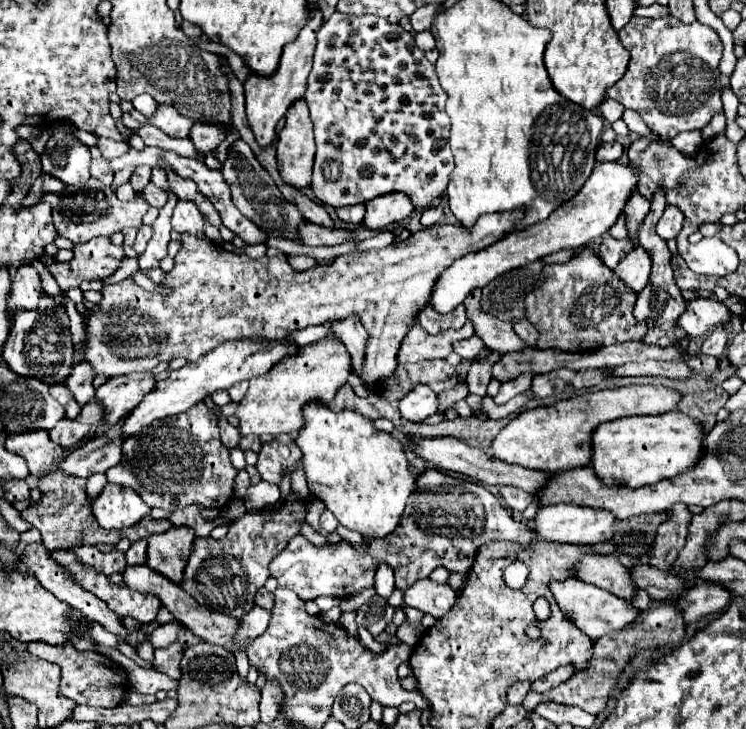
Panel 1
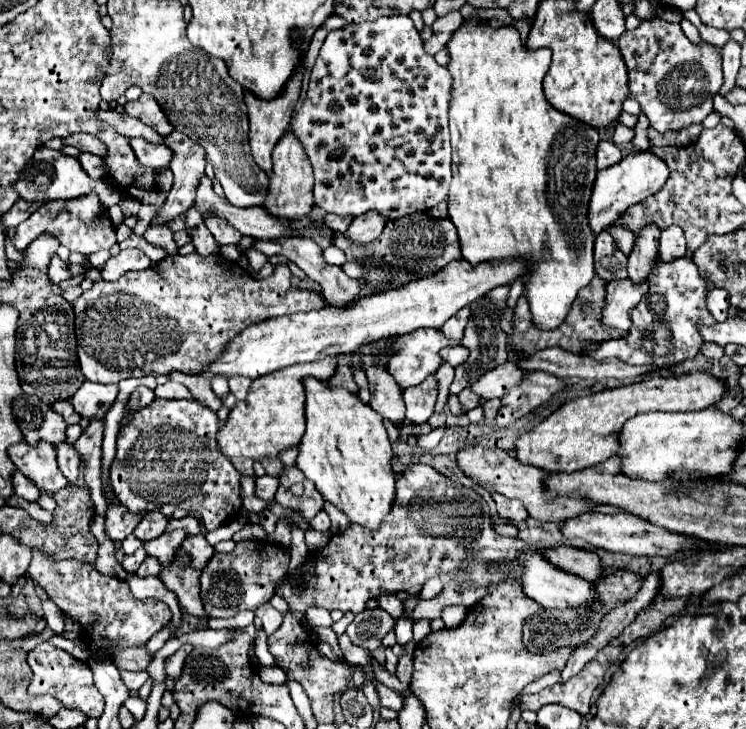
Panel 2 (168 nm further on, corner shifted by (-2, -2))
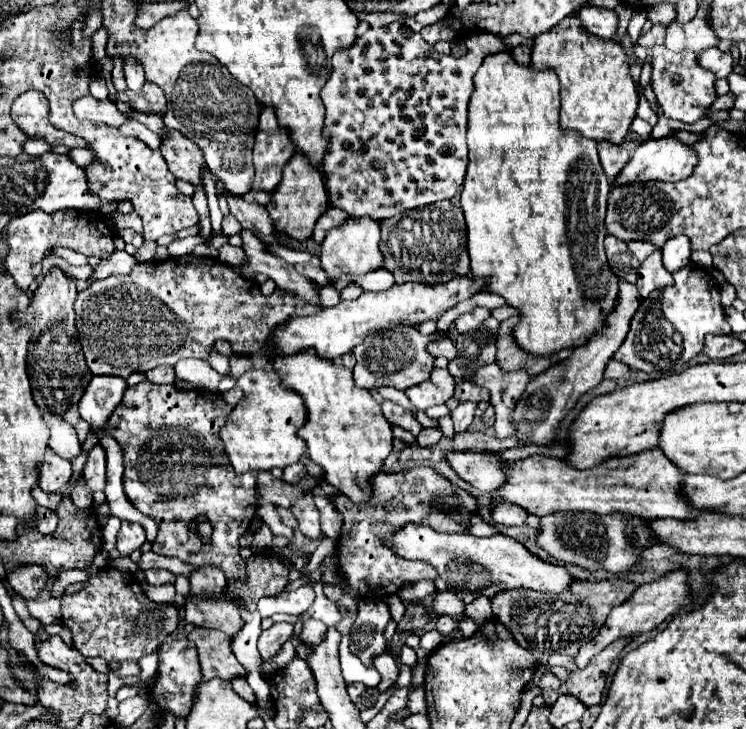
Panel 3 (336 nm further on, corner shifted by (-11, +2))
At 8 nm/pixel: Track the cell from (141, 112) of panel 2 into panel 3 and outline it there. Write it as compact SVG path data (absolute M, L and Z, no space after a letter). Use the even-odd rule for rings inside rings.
M144 83L140 93L128 93L128 103L132 109L142 111L142 113L158 113L162 115L166 109L166 97L164 91L156 83Z

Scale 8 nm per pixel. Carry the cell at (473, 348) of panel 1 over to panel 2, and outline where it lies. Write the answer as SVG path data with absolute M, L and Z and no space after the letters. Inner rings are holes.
M455 345L455 347L441 349L441 357L443 357L447 363L451 363L453 367L457 367L457 365L461 365L461 363L467 361L469 351L467 351L463 345Z

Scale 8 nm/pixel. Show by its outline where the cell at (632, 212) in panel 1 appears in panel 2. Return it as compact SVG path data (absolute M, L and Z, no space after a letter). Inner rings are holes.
M647 223L635 235L635 245L633 245L633 251L629 253L629 277L635 283L641 283L647 279L649 269L651 269L651 261L657 259L659 233L661 231L655 223Z

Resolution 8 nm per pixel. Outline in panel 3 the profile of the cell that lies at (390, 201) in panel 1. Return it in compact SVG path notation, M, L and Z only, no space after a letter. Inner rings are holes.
M348 217L340 227L330 229L326 239L322 241L322 251L320 251L322 269L326 271L326 275L330 279L340 277L342 273L360 277L360 275L366 275L368 271L380 269L384 257L382 257L380 249L378 249L378 243L380 243L378 221L372 221L370 217L364 217L364 219Z

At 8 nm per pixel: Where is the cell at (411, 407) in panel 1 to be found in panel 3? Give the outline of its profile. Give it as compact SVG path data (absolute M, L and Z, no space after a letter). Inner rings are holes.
M434 369L430 379L406 389L408 399L416 405L418 411L426 411L432 405L446 403L454 393L454 377L448 369Z

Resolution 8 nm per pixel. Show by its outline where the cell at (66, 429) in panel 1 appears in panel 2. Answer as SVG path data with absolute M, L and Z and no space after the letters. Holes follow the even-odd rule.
M65 439L65 441L61 441L61 443L55 445L55 451L57 451L57 463L59 463L59 469L65 473L67 481L69 481L71 485L77 483L81 459L79 459L79 453L75 451L75 445L69 443L69 441Z

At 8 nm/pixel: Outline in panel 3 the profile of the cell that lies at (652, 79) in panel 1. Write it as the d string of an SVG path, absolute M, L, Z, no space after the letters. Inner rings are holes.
M654 25L646 35L638 39L640 45L652 49L652 79L654 79L656 99L666 117L678 119L682 123L696 123L700 117L704 117L708 105L712 105L712 101L716 99L716 91L714 91L716 77L698 65L696 53L668 51L664 47L664 35L666 35L666 27Z

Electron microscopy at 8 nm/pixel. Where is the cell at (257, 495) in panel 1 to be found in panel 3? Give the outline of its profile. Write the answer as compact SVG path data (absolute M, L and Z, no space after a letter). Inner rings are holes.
M298 461L298 463L288 465L288 469L284 469L284 477L282 477L282 481L286 481L286 483L298 483L302 477L306 477L306 473L308 473L306 465Z

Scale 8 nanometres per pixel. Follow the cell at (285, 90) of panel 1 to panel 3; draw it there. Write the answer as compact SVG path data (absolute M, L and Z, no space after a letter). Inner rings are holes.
M264 107L252 149L252 163L256 171L252 189L272 193L282 179L282 167L294 153L296 149L288 133L280 129L276 115L268 107Z

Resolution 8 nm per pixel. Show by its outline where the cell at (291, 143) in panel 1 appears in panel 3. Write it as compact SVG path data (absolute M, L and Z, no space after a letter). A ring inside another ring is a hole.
M296 153L284 165L282 181L276 187L276 191L270 195L270 203L266 205L266 209L270 213L274 229L278 233L284 233L290 239L304 243L312 237L314 225L316 225L318 217L328 209L328 205L330 203L328 203L328 193L324 189L324 177L320 175L320 171L316 171L308 165L308 159L302 153Z

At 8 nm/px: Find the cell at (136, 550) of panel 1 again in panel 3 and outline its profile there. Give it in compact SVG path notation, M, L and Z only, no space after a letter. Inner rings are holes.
M148 569L148 571L144 571L144 575L146 575L146 581L152 583L152 585L166 585L166 583L176 581L176 577L172 573L158 571L158 569Z

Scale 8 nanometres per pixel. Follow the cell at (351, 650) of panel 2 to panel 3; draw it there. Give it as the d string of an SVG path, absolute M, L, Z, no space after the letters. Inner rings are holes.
M382 653L380 657L376 657L374 667L376 667L376 671L382 675L382 681L380 681L380 685L378 685L378 691L386 691L388 687L392 687L392 685L396 683L400 669L398 669L398 663L394 661L392 655Z

